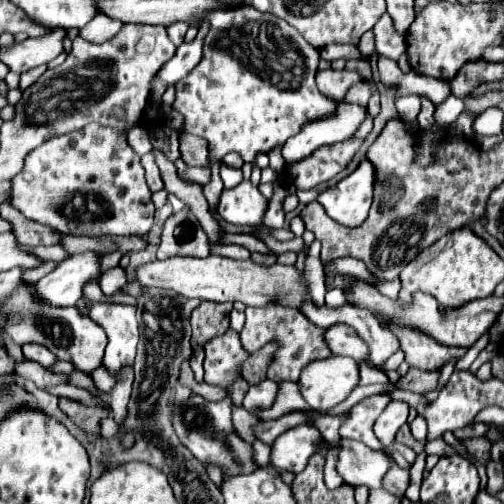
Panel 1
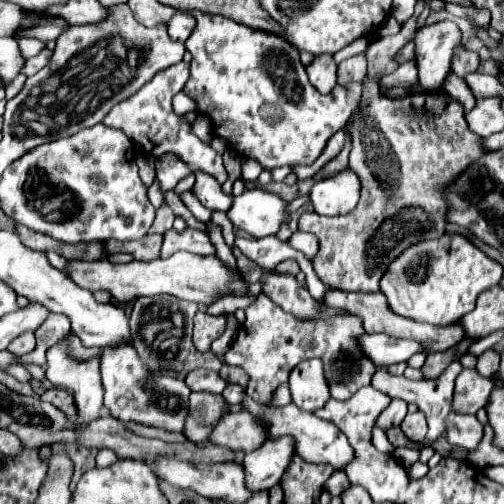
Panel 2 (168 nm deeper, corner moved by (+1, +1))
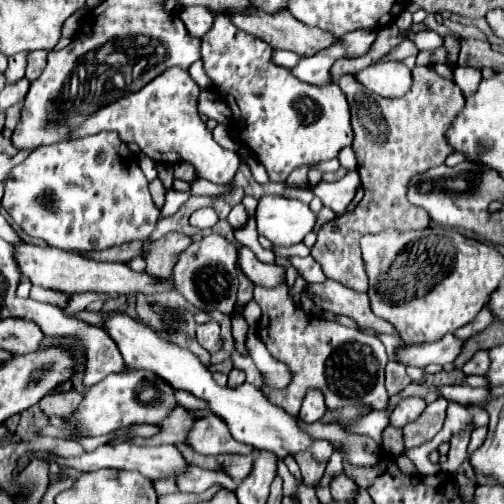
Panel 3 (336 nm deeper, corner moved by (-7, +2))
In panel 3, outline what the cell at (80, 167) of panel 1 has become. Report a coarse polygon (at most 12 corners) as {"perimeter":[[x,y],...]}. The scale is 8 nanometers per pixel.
{"perimeter":[[116,136],[36,148],[2,206],[66,252],[148,240],[160,214]]}

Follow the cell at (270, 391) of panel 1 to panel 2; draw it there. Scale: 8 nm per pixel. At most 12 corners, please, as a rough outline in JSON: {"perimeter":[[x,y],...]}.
{"perimeter":[[228,385],[222,397],[230,403],[242,403],[246,387]]}

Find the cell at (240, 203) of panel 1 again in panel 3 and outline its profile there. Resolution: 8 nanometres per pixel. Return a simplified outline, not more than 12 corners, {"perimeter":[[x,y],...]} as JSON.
{"perimeter":[[264,196],[258,234],[294,246],[312,232],[316,214],[300,200]]}

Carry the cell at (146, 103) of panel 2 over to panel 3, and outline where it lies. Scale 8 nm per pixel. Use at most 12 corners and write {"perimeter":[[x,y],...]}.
{"perimeter":[[168,68],[68,134],[102,130],[156,162],[228,184],[240,166],[200,120],[200,88]]}

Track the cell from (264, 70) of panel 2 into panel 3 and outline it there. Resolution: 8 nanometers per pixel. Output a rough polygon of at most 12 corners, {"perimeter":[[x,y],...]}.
{"perimeter":[[218,16],[202,62],[272,182],[352,144],[338,84]]}

